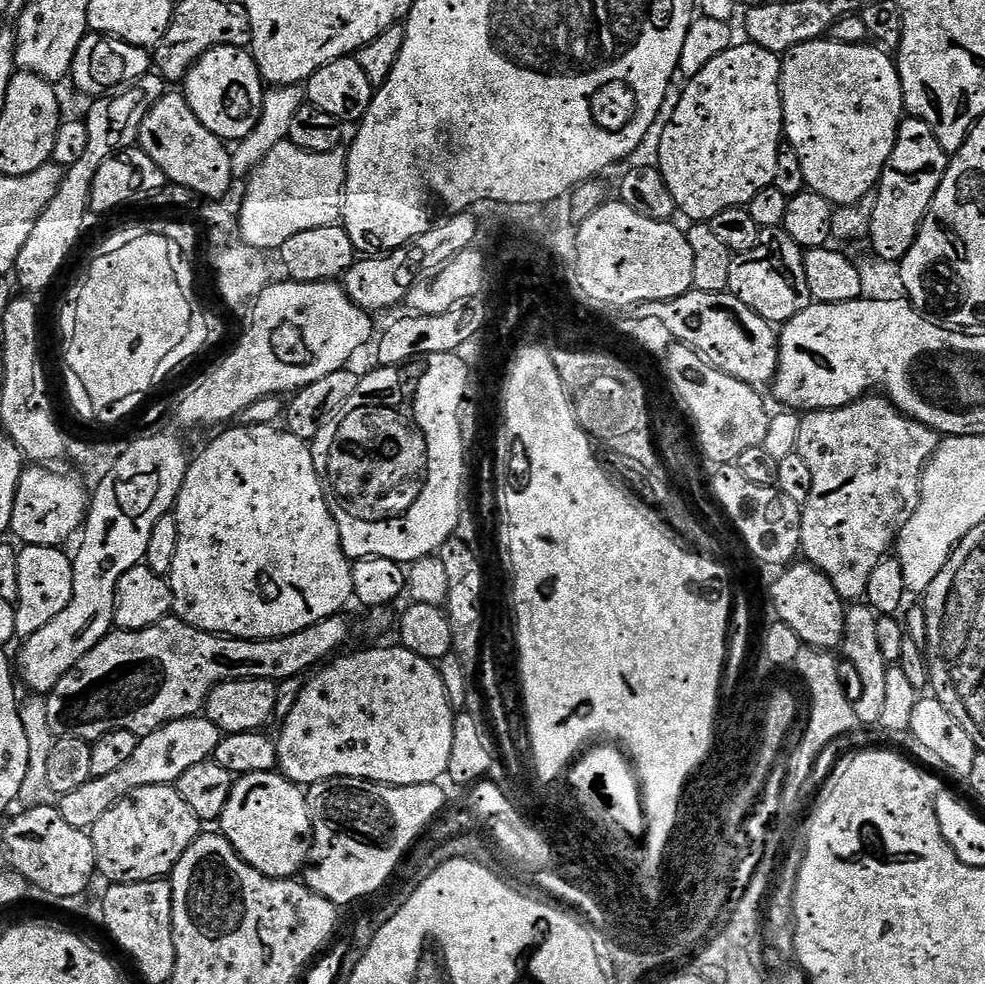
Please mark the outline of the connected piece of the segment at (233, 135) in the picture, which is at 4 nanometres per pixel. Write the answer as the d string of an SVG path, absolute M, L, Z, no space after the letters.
M234 46L211 48L182 81L182 94L190 110L198 114L202 126L225 142L244 140L258 126L265 91L251 51Z

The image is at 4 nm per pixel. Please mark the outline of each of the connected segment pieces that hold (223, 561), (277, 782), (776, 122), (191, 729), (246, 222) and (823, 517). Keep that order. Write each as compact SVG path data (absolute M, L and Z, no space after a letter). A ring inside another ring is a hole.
M267 424L255 426L229 427L200 457L193 459L188 473L180 487L176 499L174 515L178 526L178 550L174 554L170 583L174 612L181 620L203 632L213 632L216 636L231 636L237 640L273 640L279 636L289 636L298 630L306 630L321 624L326 618L343 613L352 594L352 564L340 545L338 526L328 508L328 497L324 491L322 477L316 472L316 463L311 447L294 434Z
M279 771L239 777L232 785L218 827L243 860L273 880L295 877L309 863L312 854L312 815L308 809L308 797L301 785L281 776Z
M751 42L743 43L737 43L722 54L718 54L718 58L714 58L714 62L709 62L703 70L698 70L698 74L690 77L685 83L688 85L685 86L684 93L681 94L680 101L677 102L676 109L672 112L672 117L668 120L668 125L664 129L662 129L663 127L659 129L659 132L661 131L660 160L658 159L660 173L662 178L666 178L666 186L670 186L670 194L674 194L674 202L679 215L681 217L683 215L689 216L689 221L692 222L711 222L714 214L722 214L722 210L745 207L750 202L750 198L754 198L754 194L758 194L758 190L772 187L774 170L778 167L778 154L781 143L785 139L784 103L780 97L780 65L782 60L777 53L766 50L762 46Z
M207 717L175 720L174 723L168 723L158 731L141 737L133 757L115 774L116 793L114 795L109 786L111 783L107 779L93 777L90 782L78 787L73 793L59 797L56 807L70 826L84 831L90 830L94 822L98 818L102 818L102 814L106 810L113 807L116 796L126 796L136 789L141 789L142 786L173 785L186 770L190 770L190 767L211 759L215 755L221 739L222 734L213 723L209 722Z
M291 142L274 146L264 161L247 177L245 198L238 215L240 237L268 254L279 250L294 234L318 230L337 223L344 214L344 179L348 153L343 147L333 152L307 152Z
M880 394L861 396L860 399L847 404L844 408L825 408L819 412L810 412L803 417L804 421L798 424L794 432L794 451L806 462L810 474L814 474L814 490L810 490L810 498L802 505L800 518L800 552L803 559L830 578L834 590L838 590L840 599L845 602L856 602L867 593L870 574L880 564L881 560L889 555L895 545L904 524L915 514L920 501L920 479L924 476L924 468L928 461L940 447L941 437L932 428L919 424L917 420L910 420L903 412L892 405L891 400Z

